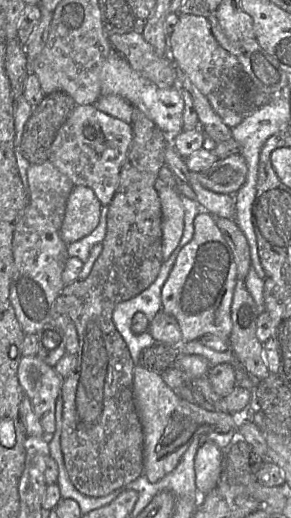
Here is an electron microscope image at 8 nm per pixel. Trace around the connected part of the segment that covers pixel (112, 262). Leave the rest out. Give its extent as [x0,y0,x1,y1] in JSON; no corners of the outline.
[56,107,207,497]

